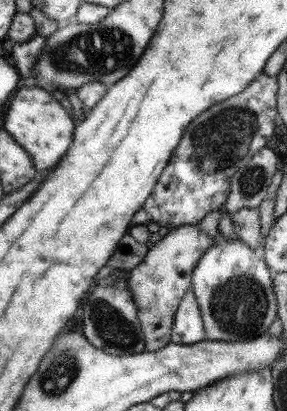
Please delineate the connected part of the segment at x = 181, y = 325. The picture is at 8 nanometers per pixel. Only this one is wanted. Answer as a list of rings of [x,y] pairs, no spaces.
[[[190,288],[174,317],[172,342],[193,345],[204,340],[206,333],[200,303]]]

